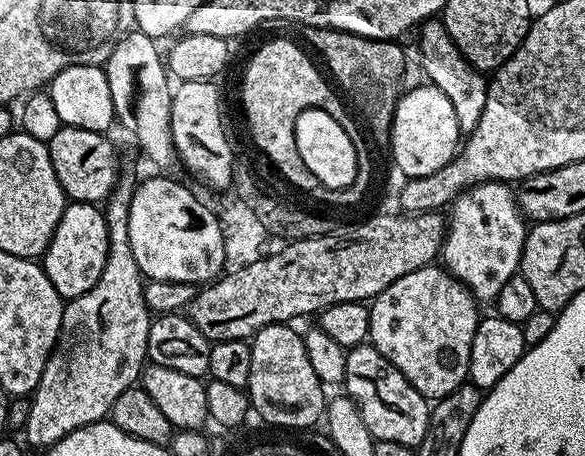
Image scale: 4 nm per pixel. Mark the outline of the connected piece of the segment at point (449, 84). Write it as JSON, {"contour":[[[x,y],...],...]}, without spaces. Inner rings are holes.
{"contour":[[[432,18],[418,29],[419,60],[423,63],[423,72],[428,81],[434,84],[449,102],[453,102],[453,114],[457,114],[460,133],[470,134],[481,122],[481,110],[485,110],[488,77],[478,68],[472,68],[467,59],[457,50],[453,38],[449,38],[449,30],[445,30],[442,19]]]}

